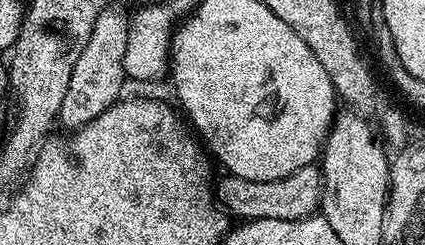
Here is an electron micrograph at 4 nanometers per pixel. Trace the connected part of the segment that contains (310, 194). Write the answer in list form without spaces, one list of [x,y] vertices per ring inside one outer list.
[[[317,165],[296,168],[292,176],[284,176],[280,180],[244,180],[222,176],[218,186],[216,182],[216,198],[234,220],[255,222],[312,218],[320,210],[320,170]]]

